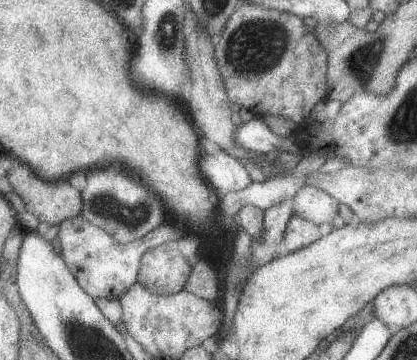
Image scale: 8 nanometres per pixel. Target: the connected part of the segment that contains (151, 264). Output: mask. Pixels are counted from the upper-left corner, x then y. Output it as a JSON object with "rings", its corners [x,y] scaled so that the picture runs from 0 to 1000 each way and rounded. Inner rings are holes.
{"rings":[[[403,669],[353,694],[338,717],[336,753],[329,783],[338,786],[372,819],[415,819],[444,806],[444,786],[463,753],[448,714],[434,703],[432,672]]]}

